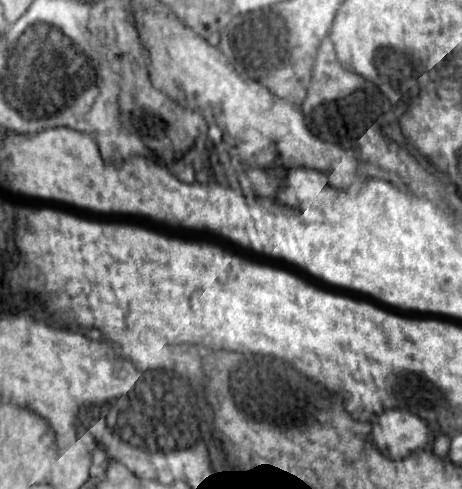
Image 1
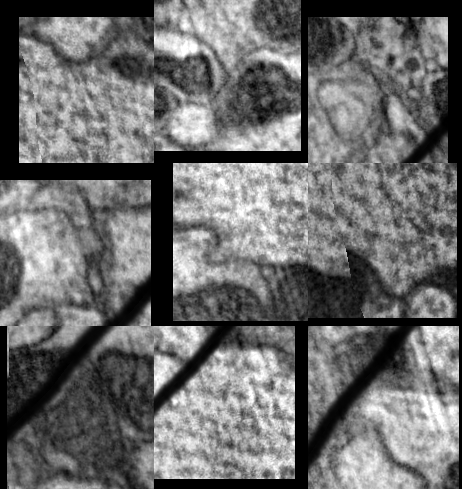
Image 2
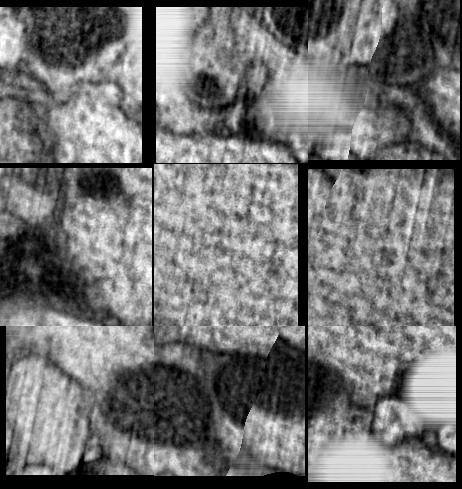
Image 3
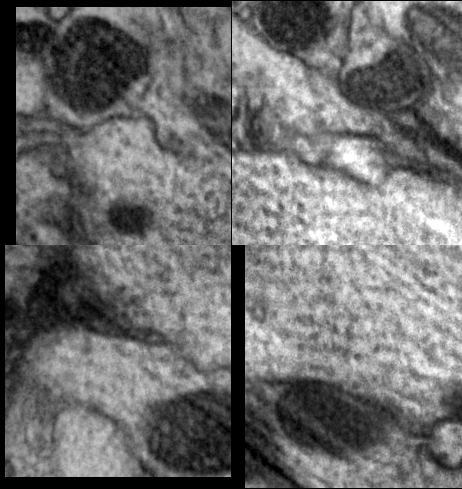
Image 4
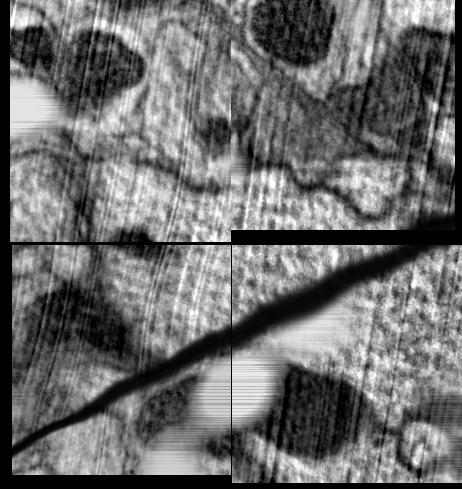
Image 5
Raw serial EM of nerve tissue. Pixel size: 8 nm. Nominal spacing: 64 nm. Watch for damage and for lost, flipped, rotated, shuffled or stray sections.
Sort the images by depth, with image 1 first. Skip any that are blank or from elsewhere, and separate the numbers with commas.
1, 4, 3, 5, 2

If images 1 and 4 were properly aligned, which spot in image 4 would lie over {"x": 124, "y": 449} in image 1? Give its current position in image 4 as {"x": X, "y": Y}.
{"x": 170, "y": 472}

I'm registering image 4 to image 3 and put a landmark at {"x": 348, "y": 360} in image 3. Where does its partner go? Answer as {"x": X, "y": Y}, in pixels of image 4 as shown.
{"x": 404, "y": 390}

